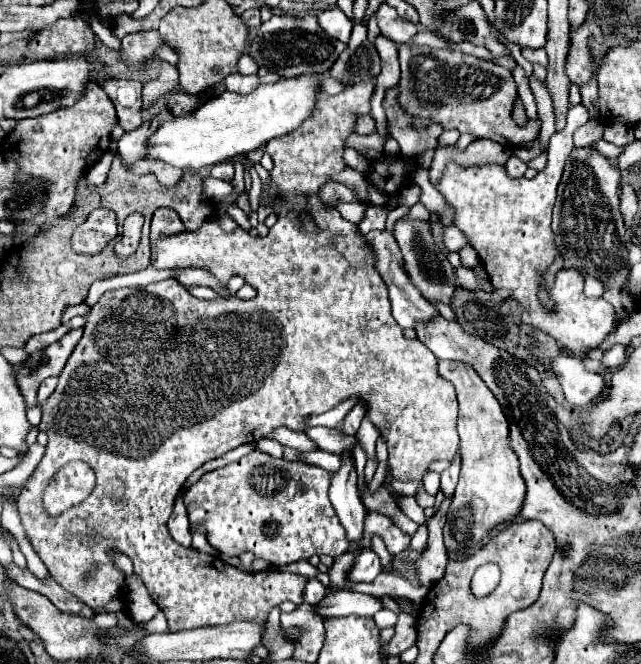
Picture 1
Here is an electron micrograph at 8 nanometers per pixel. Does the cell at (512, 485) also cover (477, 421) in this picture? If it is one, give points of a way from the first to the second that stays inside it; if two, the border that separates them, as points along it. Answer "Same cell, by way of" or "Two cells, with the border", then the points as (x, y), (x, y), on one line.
Same cell, by way of (486, 456)

